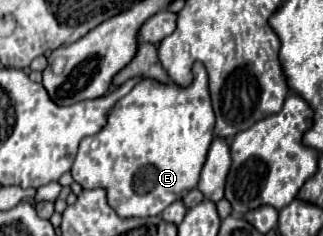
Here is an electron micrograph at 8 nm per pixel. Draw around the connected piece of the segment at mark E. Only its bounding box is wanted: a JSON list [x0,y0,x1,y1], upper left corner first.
[71,61,215,217]

